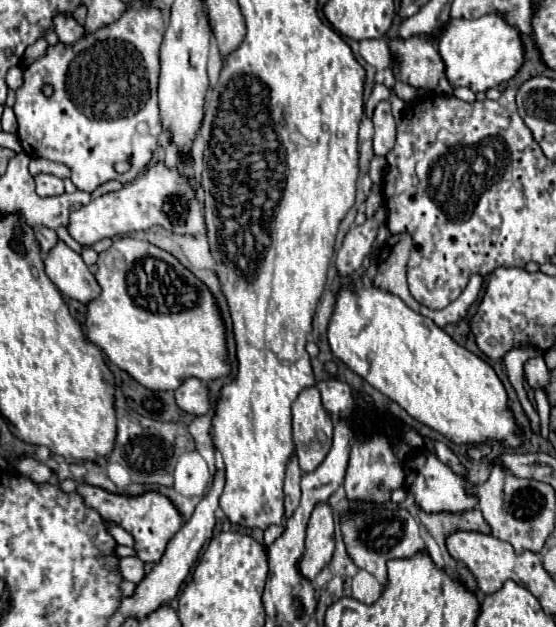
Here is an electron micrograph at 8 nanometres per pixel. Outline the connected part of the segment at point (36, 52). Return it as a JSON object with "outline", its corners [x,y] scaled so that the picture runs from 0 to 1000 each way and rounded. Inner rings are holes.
{"outline":[[[74,61],[63,70],[52,73],[45,81],[43,91],[50,102],[77,91],[83,86],[86,69],[81,62]]]}

